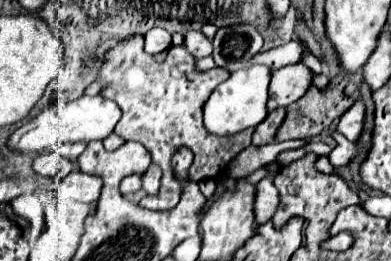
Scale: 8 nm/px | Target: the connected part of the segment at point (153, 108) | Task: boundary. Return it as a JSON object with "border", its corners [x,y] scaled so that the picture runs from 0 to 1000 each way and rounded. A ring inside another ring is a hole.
{"border":[[[343,134],[338,149],[307,165],[297,188],[276,195],[271,203],[271,241],[261,249],[261,272],[256,272],[256,310],[271,318],[271,341],[261,349],[261,372],[271,379],[286,379],[302,395],[302,410],[312,418],[312,456],[302,464],[297,479],[297,510],[327,540],[353,540],[363,548],[379,586],[389,594],[389,617],[404,625],[414,640],[414,709],[409,709],[409,739],[399,755],[368,755],[358,770],[363,793],[373,801],[389,801],[389,808],[430,808],[440,793],[455,785],[460,770],[460,747],[465,747],[465,701],[450,686],[445,670],[445,640],[440,640],[440,594],[450,571],[460,563],[476,563],[496,586],[496,617],[481,648],[481,693],[512,693],[512,686],[547,686],[558,670],[568,670],[583,640],[583,625],[614,586],[624,579],[639,540],[645,540],[645,510],[650,494],[629,494],[624,510],[604,517],[604,525],[552,525],[552,517],[537,517],[517,471],[517,410],[522,395],[532,387],[537,356],[573,310],[588,295],[583,272],[563,264],[563,257],[547,257],[542,272],[501,272],[496,257],[496,218],[471,188],[471,180],[435,180],[404,211],[379,211],[368,203],[363,188],[368,172],[368,149],[358,134]],[[573,548],[593,548],[593,563],[578,579],[573,571]]]}

